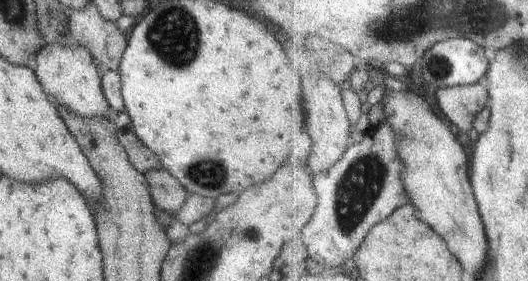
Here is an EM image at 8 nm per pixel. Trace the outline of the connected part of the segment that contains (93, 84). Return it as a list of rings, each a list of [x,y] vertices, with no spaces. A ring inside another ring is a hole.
[[[45,45],[32,60],[33,73],[54,103],[81,118],[113,120],[112,108],[102,93],[102,77],[87,49],[78,46]]]

